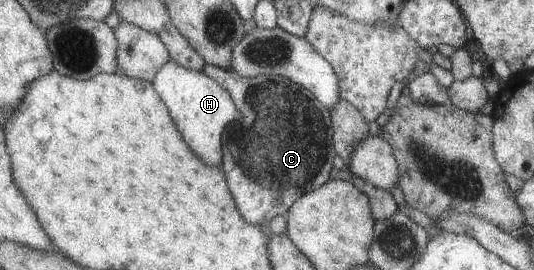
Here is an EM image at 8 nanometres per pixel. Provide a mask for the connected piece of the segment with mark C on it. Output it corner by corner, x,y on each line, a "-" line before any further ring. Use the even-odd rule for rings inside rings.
210,64
202,71
227,88
242,113
242,119
230,123
224,131
224,171
244,219
268,229
274,217
285,217
300,197
331,180
334,159
338,156
331,110
316,99
310,89
282,76
247,78
234,68
224,69

